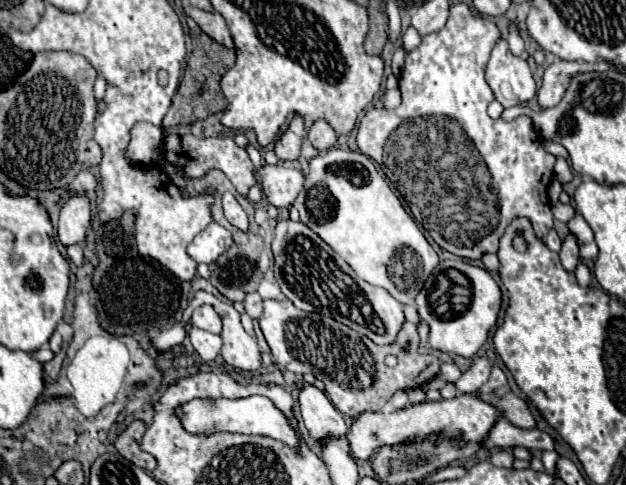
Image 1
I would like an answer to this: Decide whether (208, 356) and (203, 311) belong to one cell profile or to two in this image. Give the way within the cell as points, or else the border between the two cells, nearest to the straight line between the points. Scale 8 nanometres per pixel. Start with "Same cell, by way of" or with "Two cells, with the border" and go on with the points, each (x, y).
Two cells, with the border (190, 326), (196, 326), (196, 328), (201, 328), (202, 330), (213, 332), (214, 334), (220, 335)

